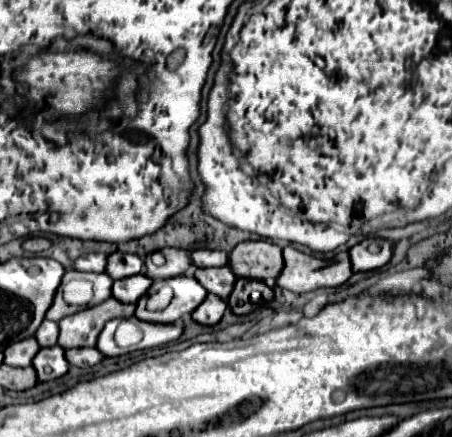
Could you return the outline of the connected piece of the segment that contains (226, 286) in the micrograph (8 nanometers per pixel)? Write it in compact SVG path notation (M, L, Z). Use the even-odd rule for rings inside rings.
M228 266L220 268L196 268L196 280L212 294L220 296L222 300L228 300L228 296L234 290L236 276Z

